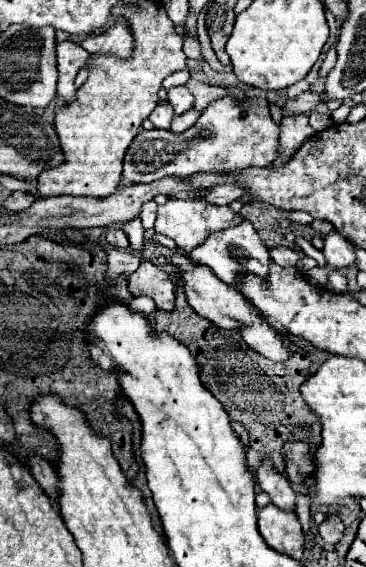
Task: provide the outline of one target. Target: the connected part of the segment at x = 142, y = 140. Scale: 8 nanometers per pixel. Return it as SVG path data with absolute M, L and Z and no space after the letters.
M231 96L213 100L199 116L199 120L181 134L171 134L169 130L141 130L133 144L125 154L123 164L123 178L133 184L155 182L165 176L173 176L177 180L187 180L201 172L215 172L215 174L229 174L239 172L249 166L267 168L277 158L277 140L279 140L279 126L271 120L269 104L263 98L253 98L251 102L235 102Z

